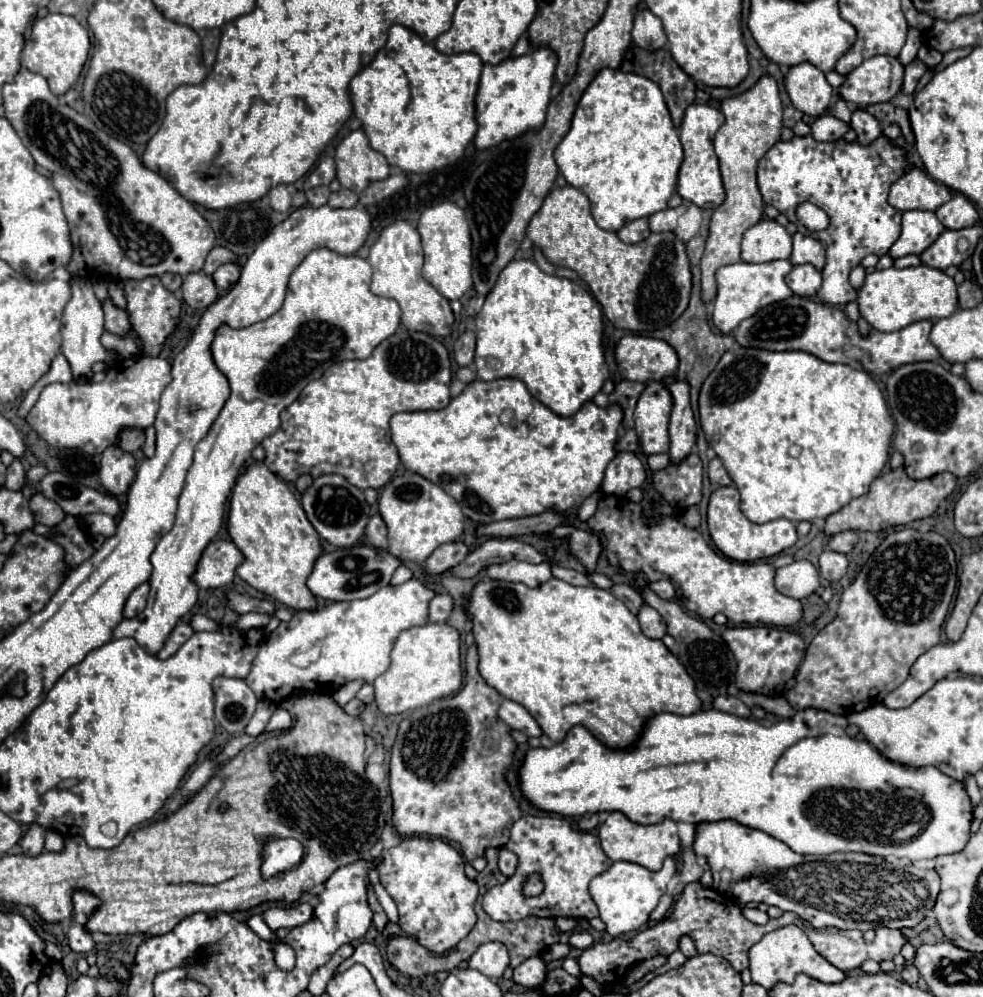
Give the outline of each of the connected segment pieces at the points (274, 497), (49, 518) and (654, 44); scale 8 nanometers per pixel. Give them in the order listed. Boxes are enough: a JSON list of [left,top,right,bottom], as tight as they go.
[[227,463,323,609],[29,493,65,527],[631,9,667,51]]

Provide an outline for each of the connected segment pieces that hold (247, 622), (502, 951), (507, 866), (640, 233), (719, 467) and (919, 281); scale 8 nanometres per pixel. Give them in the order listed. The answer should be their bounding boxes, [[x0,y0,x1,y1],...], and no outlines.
[[235,612,271,630],[469,943,509,979],[499,849,517,877],[617,219,651,243],[707,457,733,485],[857,265,957,331]]

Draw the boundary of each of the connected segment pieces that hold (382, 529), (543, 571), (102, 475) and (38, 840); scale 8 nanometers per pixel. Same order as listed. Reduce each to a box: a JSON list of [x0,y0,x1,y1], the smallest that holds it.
[[365,515,387,549],[487,561,551,587],[99,447,135,495],[21,825,45,855]]

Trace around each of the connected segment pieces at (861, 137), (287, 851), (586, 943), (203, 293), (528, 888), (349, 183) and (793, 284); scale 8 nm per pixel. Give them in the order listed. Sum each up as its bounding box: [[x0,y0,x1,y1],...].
[[851,109,881,145],[261,839,303,879],[569,930,594,950],[183,273,217,309],[523,873,543,897],[335,129,389,193],[787,265,821,297]]

